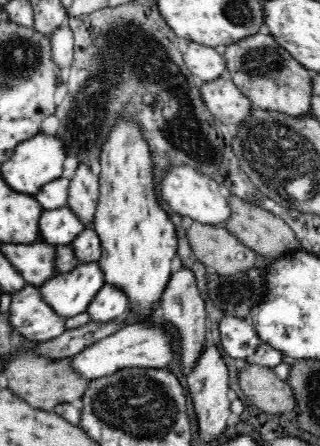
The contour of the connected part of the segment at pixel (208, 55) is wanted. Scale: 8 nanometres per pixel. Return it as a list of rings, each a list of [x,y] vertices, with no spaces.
[[[187,41],[183,49],[183,59],[199,83],[215,81],[227,74],[225,58],[220,48],[205,47],[193,41]]]

